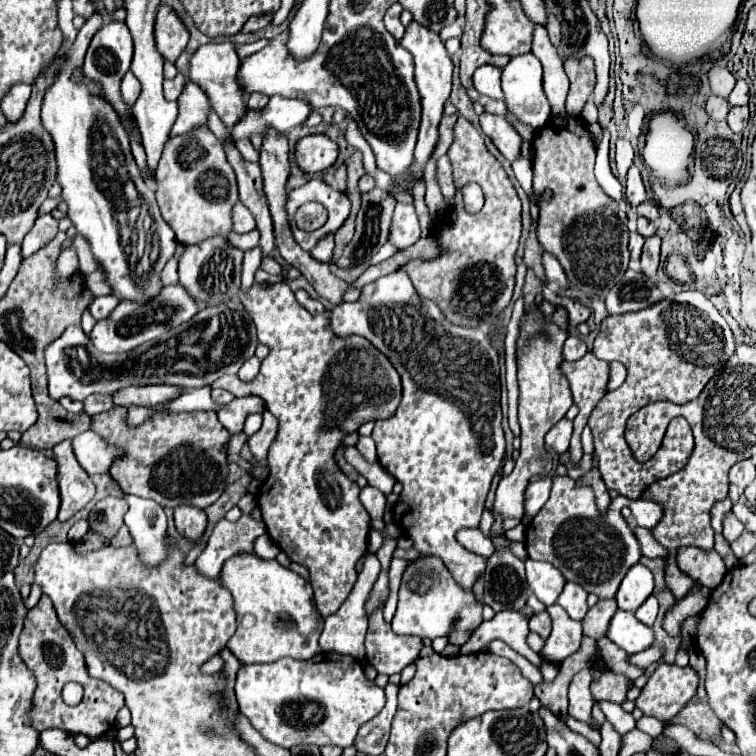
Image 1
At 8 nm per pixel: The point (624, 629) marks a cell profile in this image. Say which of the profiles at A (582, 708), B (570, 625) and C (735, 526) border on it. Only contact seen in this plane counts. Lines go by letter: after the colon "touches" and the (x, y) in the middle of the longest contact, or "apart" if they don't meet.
A: apart
B: apart
C: apart

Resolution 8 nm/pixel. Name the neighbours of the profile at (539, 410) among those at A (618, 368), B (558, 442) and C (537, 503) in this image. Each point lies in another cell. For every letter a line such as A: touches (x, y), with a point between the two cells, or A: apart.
A: apart
B: touches (549, 430)
C: touches (527, 487)

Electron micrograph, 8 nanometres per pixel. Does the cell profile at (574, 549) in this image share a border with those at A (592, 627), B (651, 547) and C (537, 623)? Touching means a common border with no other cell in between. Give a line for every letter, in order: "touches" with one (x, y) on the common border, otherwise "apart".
A: touches (606, 598)
B: touches (637, 541)
C: apart

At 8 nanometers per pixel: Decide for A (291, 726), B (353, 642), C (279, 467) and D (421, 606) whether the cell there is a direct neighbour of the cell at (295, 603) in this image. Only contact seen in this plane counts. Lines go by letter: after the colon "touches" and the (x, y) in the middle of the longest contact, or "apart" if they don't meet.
A: touches (281, 658)
B: touches (319, 636)
C: touches (314, 599)
D: apart

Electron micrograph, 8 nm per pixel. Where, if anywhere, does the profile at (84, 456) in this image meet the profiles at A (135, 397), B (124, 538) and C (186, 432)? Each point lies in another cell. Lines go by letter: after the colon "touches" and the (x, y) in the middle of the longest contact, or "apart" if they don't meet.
A: apart
B: apart
C: touches (112, 443)

